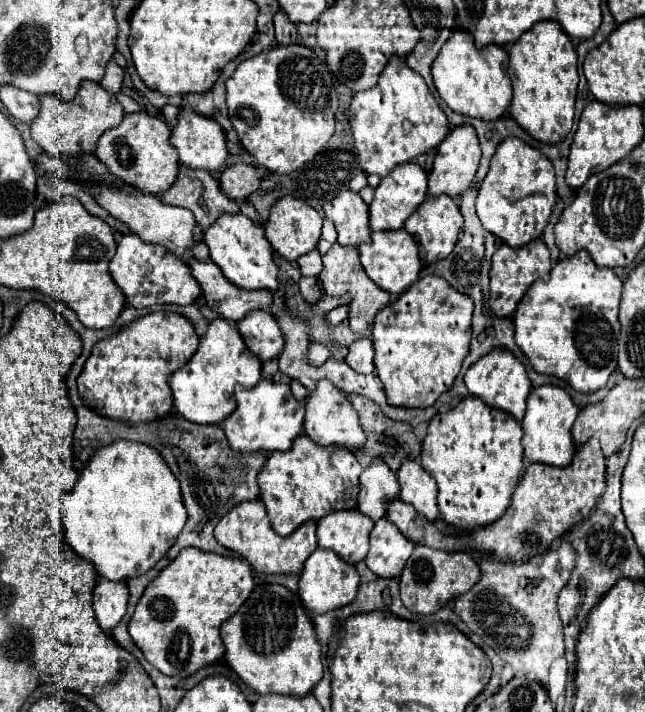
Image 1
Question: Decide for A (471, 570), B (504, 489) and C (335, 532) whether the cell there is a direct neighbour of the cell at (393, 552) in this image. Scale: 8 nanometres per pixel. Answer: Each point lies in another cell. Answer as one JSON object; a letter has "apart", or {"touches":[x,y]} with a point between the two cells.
{"A":{"touches":[406,560]},"B":"apart","C":{"touches":[368,540]}}

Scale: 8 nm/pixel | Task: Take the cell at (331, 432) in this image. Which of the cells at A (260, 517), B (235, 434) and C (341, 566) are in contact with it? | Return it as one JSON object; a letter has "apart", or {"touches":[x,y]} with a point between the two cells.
{"A":"apart","B":{"touches":[304,417]},"C":"apart"}

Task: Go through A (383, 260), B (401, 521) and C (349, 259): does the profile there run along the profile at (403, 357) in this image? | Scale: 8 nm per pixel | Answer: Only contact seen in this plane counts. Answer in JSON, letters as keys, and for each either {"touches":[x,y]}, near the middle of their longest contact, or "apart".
{"A":{"touches":[409,287]},"B":"apart","C":{"touches":[376,314]}}

